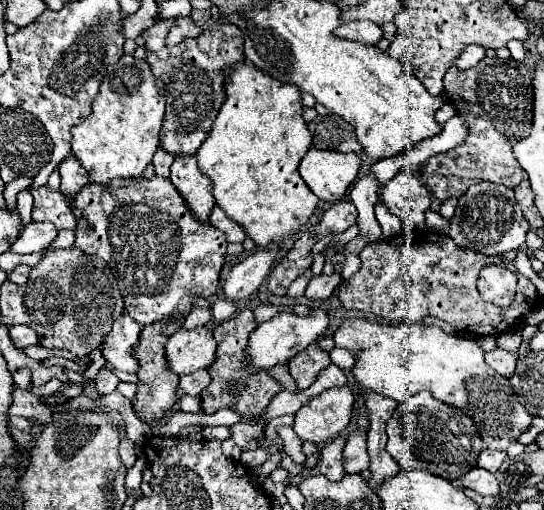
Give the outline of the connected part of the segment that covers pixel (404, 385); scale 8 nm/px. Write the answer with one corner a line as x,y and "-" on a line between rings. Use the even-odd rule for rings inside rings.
356,318
346,320
340,326
334,334
334,342
354,354
356,366
352,368
352,374
356,382
370,392
390,396
402,404
416,392
428,390
436,400
460,408
468,418
478,422
500,418
498,422
504,422
504,440
496,440
494,448
488,450
506,450
510,442
518,440
520,434
528,430
528,410
518,402
510,382
500,378
484,362
484,350
474,340
450,336
436,326
380,324

